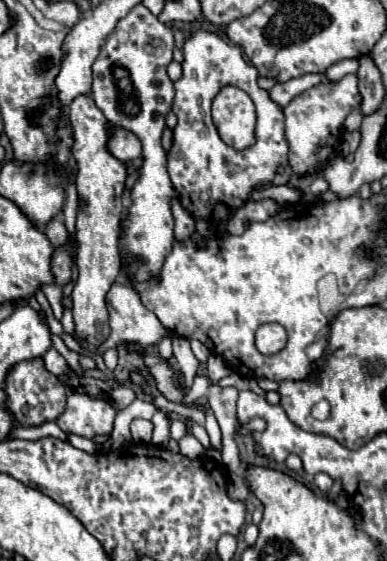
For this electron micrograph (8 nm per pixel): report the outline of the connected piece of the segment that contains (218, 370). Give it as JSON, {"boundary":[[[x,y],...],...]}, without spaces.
{"boundary":[[[209,355],[209,359],[207,359],[207,375],[209,375],[209,379],[217,381],[217,379],[229,375],[229,373],[231,373],[231,369],[227,369],[223,357],[219,357],[219,355]]]}

